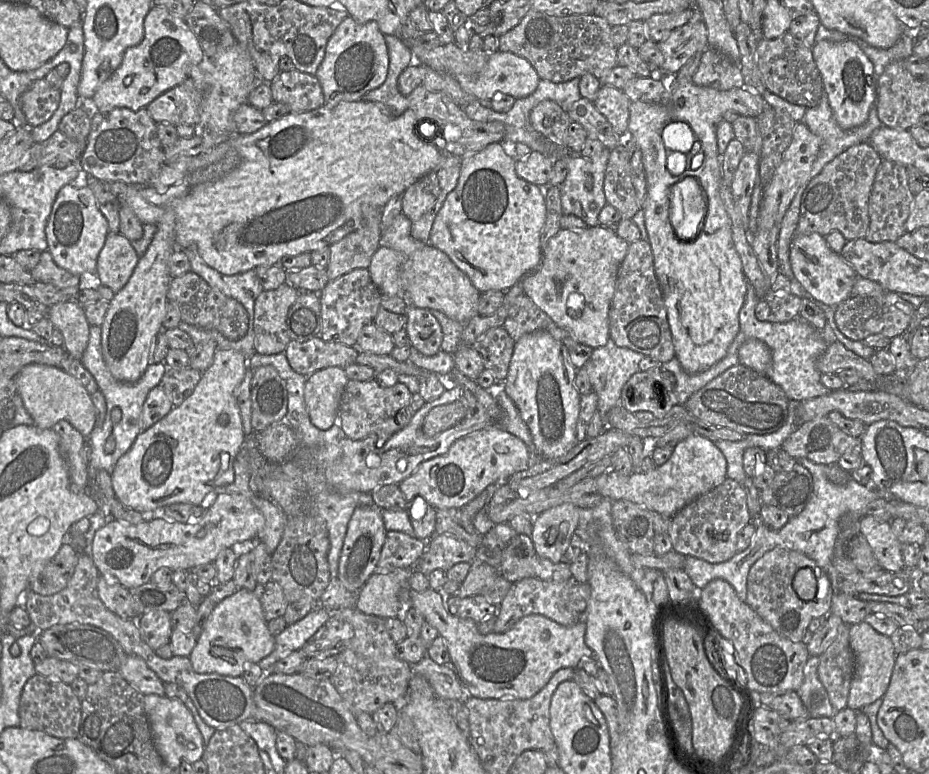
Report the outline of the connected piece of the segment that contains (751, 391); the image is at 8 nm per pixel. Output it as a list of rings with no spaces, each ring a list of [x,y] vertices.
[[[738,364],[727,369],[693,394],[684,404],[697,419],[748,435],[766,435],[779,430],[787,421],[790,400],[782,388],[766,375]]]

